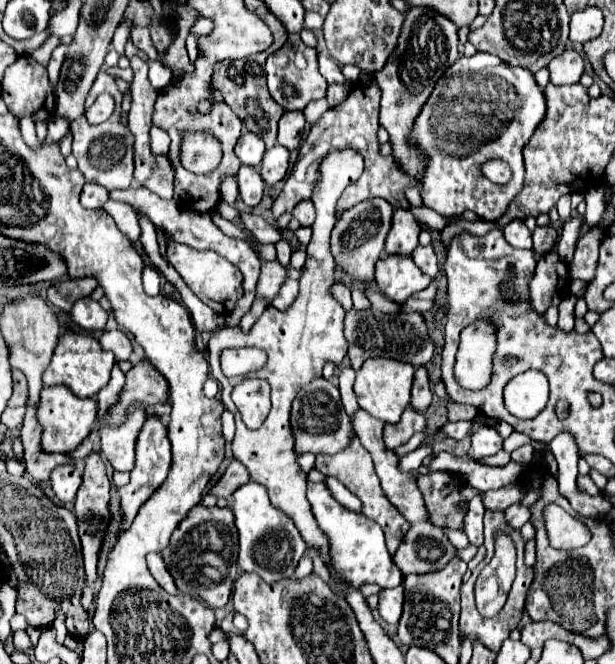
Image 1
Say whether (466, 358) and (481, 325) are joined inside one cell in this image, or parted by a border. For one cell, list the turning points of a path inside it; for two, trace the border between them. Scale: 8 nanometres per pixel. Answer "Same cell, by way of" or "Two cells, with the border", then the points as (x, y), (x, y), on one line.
Same cell, by way of (477, 342)

